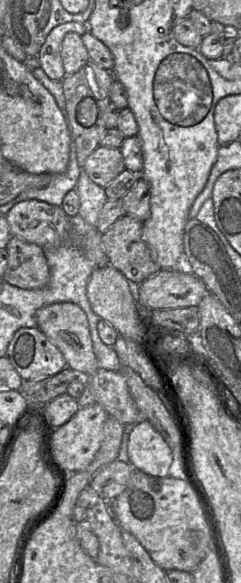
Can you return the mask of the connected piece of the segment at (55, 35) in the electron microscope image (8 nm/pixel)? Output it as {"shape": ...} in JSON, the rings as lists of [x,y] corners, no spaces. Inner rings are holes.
{"shape":[[[67,22],[54,27],[45,39],[37,55],[40,68],[51,80],[62,81],[66,76],[61,58],[61,43],[67,33],[83,35],[87,24]]]}

